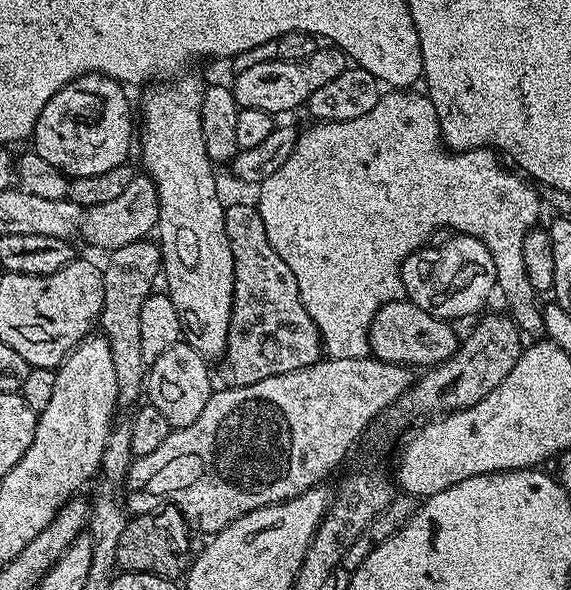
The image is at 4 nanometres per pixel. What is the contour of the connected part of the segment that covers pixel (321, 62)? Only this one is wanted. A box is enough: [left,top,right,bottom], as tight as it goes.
[232,46,348,114]

